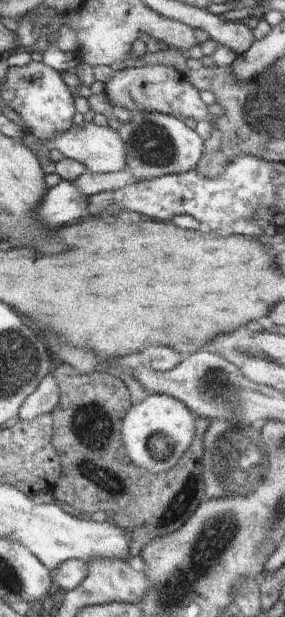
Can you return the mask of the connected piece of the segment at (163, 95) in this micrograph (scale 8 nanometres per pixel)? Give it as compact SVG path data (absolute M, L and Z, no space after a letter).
M133 61L127 63L122 70L113 71L109 80L105 82L105 93L112 106L121 107L130 112L159 112L174 116L180 120L186 117L196 120L206 120L214 126L218 116L214 116L208 105L202 102L199 89L175 68L162 65L138 65Z

